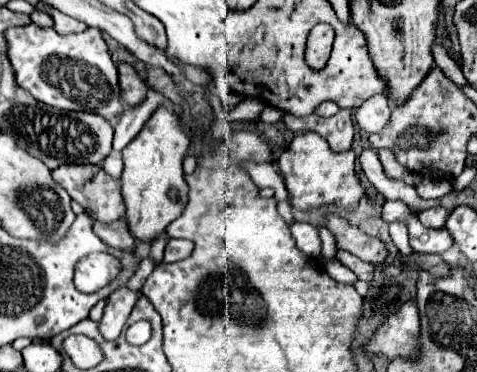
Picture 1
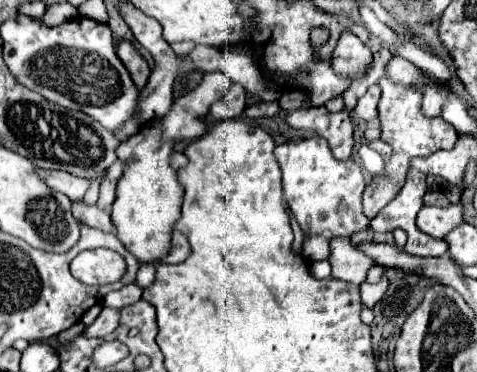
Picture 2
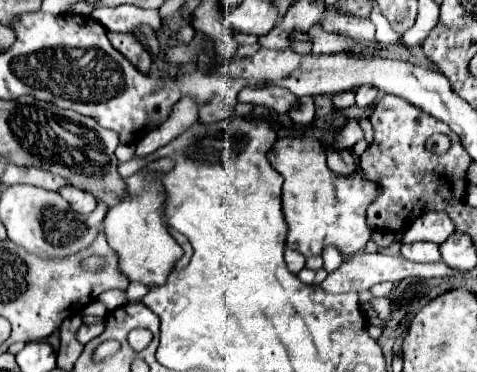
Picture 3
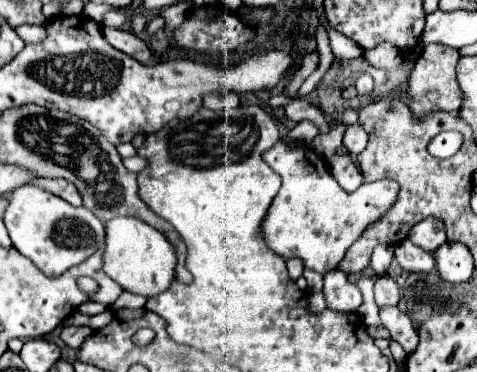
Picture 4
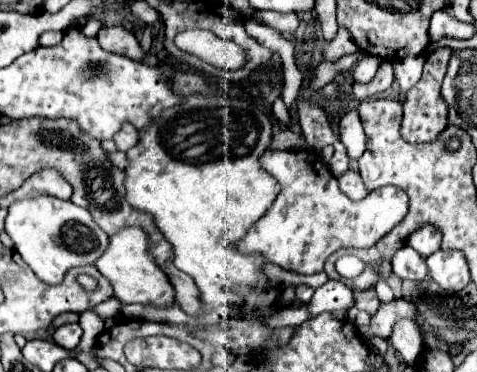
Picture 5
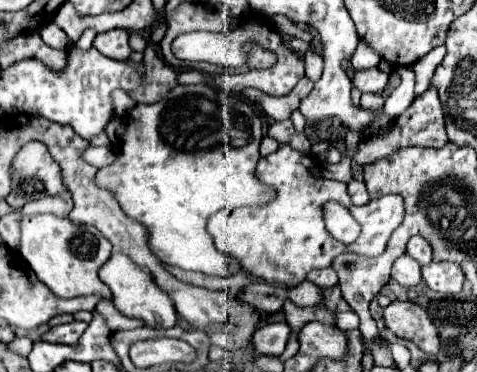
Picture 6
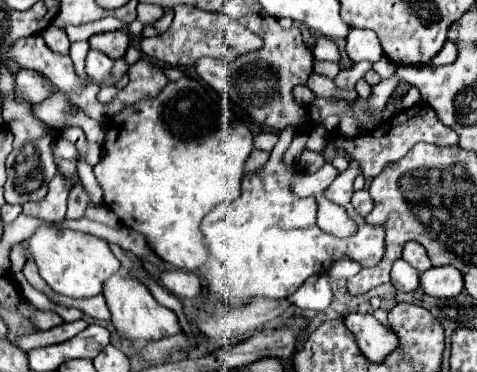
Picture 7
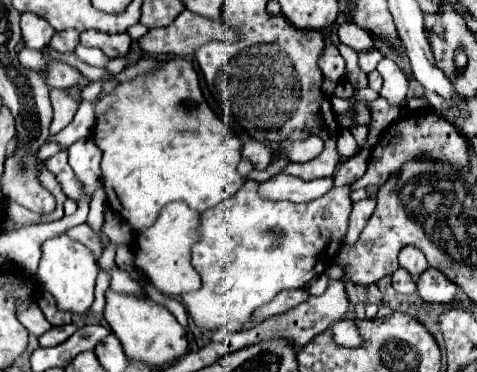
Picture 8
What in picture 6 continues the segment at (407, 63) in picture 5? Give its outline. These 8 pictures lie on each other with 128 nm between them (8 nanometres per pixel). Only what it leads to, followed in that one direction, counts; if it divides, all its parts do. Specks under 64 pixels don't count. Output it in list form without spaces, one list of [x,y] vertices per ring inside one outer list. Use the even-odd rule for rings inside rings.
[[[408,66],[408,68],[396,68],[396,74],[400,76],[401,83],[388,96],[388,100],[382,106],[384,108],[382,114],[388,116],[390,120],[398,118],[412,104],[412,100],[414,100],[414,70],[412,70],[412,66]]]

